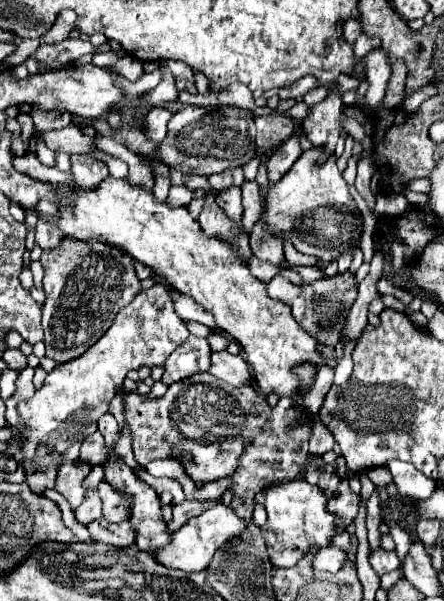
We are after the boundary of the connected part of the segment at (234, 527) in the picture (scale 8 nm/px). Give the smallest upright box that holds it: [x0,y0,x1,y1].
[155,503,247,571]

